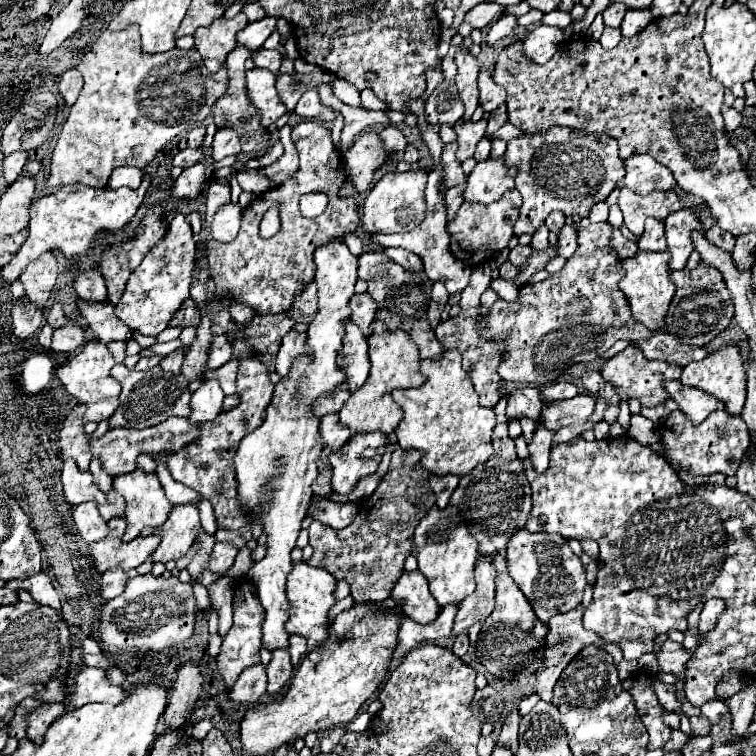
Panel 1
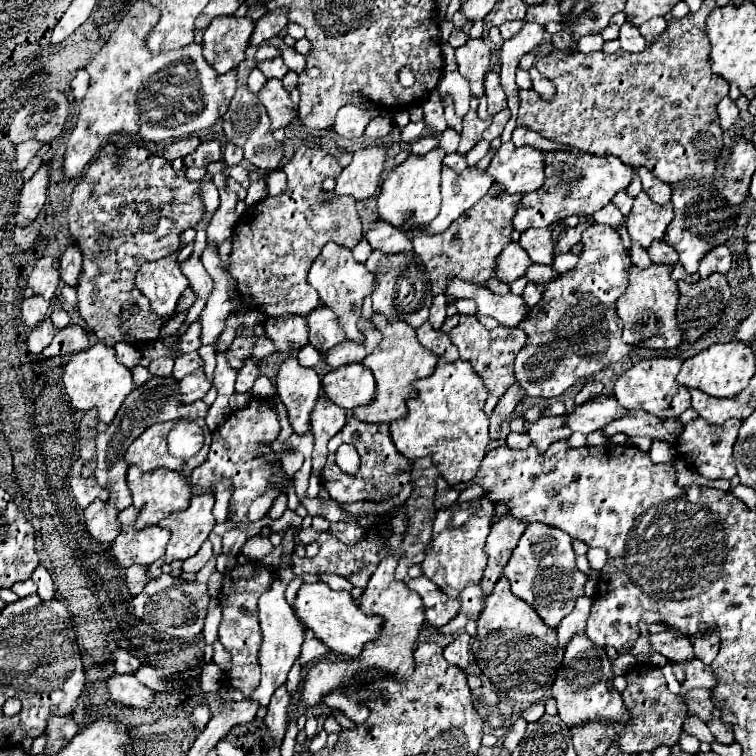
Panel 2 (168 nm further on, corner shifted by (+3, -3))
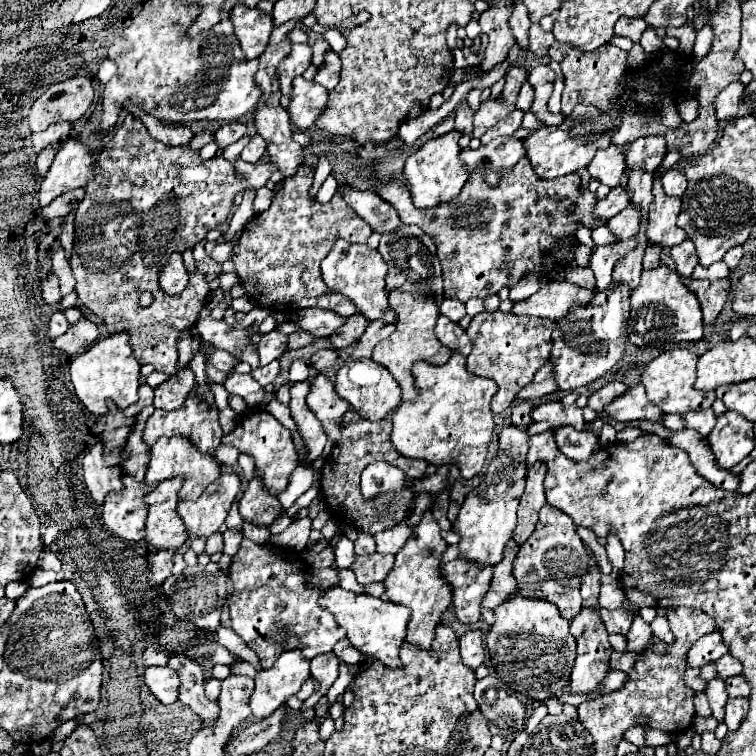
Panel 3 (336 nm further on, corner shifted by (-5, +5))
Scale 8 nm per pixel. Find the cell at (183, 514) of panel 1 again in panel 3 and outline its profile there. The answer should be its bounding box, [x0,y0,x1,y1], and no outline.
[178,472,240,536]

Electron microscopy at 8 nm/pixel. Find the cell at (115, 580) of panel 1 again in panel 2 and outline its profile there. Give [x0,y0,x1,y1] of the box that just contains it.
[126,566,148,594]

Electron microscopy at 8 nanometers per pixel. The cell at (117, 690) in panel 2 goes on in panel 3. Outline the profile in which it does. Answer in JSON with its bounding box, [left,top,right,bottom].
[144,668,180,704]

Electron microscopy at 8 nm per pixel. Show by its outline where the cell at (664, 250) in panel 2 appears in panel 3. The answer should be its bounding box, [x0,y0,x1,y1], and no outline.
[670,240,698,276]

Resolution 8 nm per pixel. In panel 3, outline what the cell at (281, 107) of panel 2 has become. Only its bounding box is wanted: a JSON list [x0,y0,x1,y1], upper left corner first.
[288,76,328,130]

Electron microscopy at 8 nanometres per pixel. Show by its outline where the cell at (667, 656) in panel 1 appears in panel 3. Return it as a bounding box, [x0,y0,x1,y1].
[716,654,742,680]

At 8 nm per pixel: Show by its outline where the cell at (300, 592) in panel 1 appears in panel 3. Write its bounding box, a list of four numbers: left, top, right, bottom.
[320,588,410,668]

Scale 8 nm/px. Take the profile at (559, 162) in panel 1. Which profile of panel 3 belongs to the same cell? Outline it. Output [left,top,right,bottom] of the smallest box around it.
[626,136,666,172]

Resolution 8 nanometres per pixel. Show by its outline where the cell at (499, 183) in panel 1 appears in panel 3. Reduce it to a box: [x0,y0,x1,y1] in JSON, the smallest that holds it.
[526,104,620,180]

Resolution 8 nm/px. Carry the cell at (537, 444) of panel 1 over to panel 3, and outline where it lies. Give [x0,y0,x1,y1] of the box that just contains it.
[532,402,584,430]

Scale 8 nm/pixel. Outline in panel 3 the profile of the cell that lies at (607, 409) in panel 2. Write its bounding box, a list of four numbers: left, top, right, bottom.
[606,384,664,422]

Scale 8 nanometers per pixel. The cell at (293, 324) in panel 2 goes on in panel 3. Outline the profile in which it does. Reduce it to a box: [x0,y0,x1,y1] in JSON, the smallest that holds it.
[294,308,346,338]

